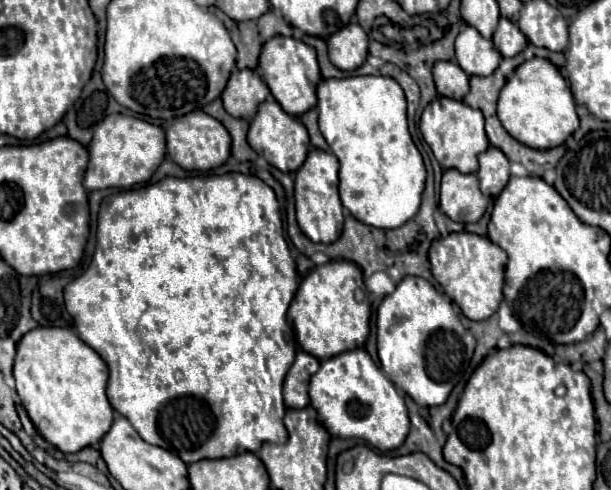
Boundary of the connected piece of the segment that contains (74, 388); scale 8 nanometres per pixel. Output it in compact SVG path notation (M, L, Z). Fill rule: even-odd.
M34 328L16 348L16 392L36 430L62 452L98 444L110 430L114 410L106 398L108 366L70 328Z

